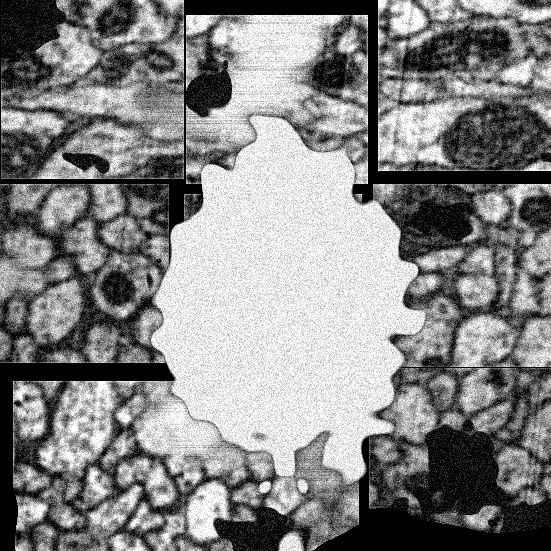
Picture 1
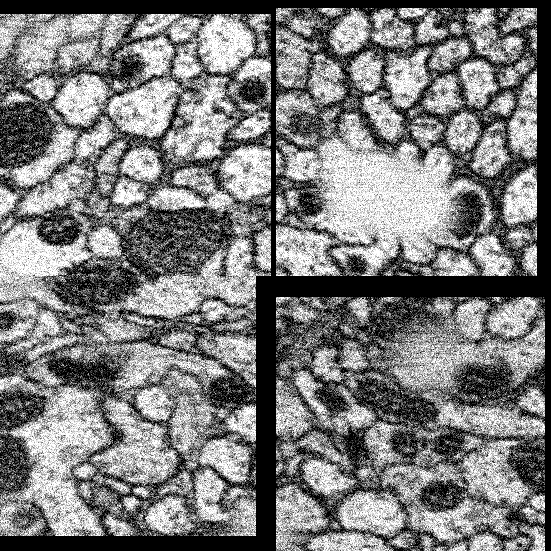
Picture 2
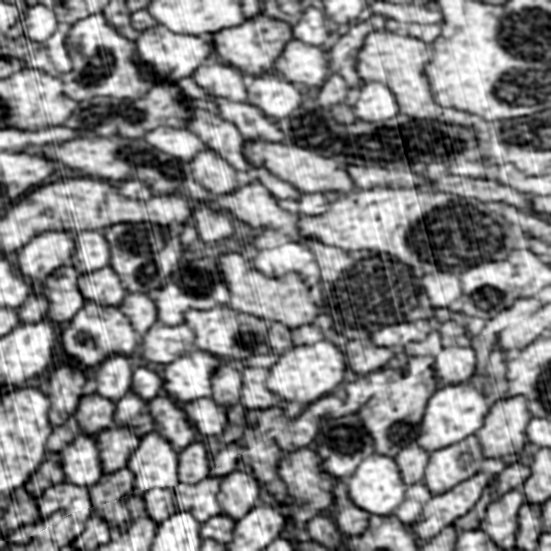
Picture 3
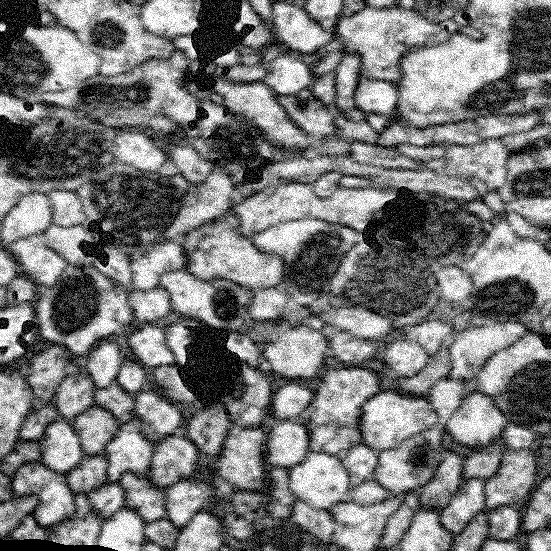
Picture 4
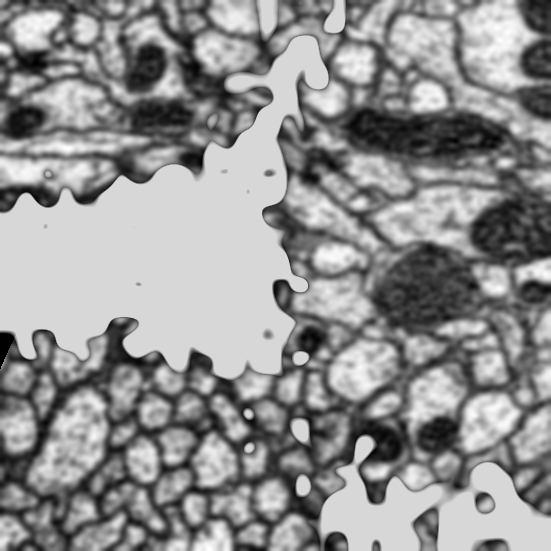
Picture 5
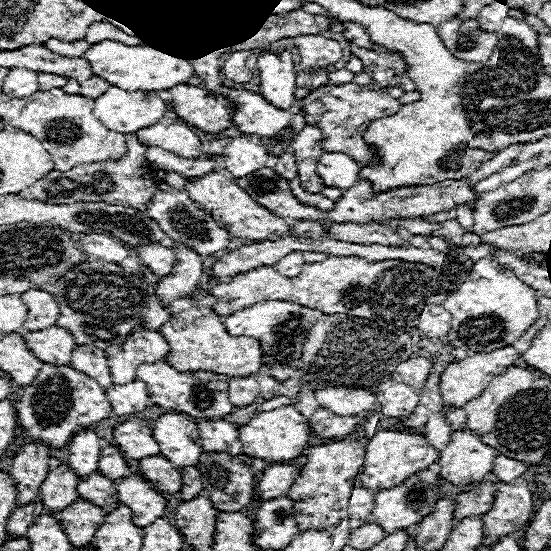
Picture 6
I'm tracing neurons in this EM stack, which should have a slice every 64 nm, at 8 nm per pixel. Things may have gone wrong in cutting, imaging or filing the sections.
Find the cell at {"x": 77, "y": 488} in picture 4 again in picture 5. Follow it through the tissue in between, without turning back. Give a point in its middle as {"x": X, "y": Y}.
{"x": 171, "y": 488}

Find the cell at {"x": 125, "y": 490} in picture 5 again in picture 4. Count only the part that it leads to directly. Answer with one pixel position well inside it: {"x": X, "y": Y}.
{"x": 56, "y": 502}

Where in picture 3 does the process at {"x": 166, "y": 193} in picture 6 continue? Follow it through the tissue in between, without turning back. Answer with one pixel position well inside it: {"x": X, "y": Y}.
{"x": 182, "y": 144}

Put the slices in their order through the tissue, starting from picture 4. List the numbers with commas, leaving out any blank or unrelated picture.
4, 6, 2, 1, 3, 5

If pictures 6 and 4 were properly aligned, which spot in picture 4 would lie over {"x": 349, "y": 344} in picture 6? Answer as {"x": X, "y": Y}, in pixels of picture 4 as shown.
{"x": 378, "y": 270}

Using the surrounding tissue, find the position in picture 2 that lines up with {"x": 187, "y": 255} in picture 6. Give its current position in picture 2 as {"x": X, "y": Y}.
{"x": 327, "y": 364}

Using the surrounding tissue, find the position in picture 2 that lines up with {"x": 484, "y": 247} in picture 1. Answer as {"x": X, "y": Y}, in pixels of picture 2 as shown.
{"x": 122, "y": 204}

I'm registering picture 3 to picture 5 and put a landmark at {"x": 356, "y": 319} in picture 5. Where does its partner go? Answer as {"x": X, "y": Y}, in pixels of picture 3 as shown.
{"x": 300, "y": 321}

